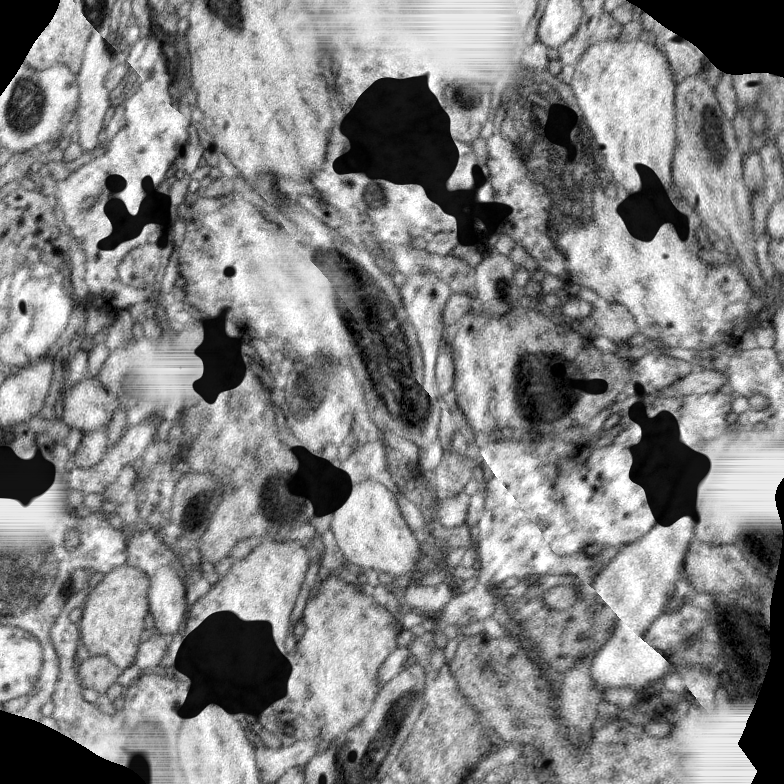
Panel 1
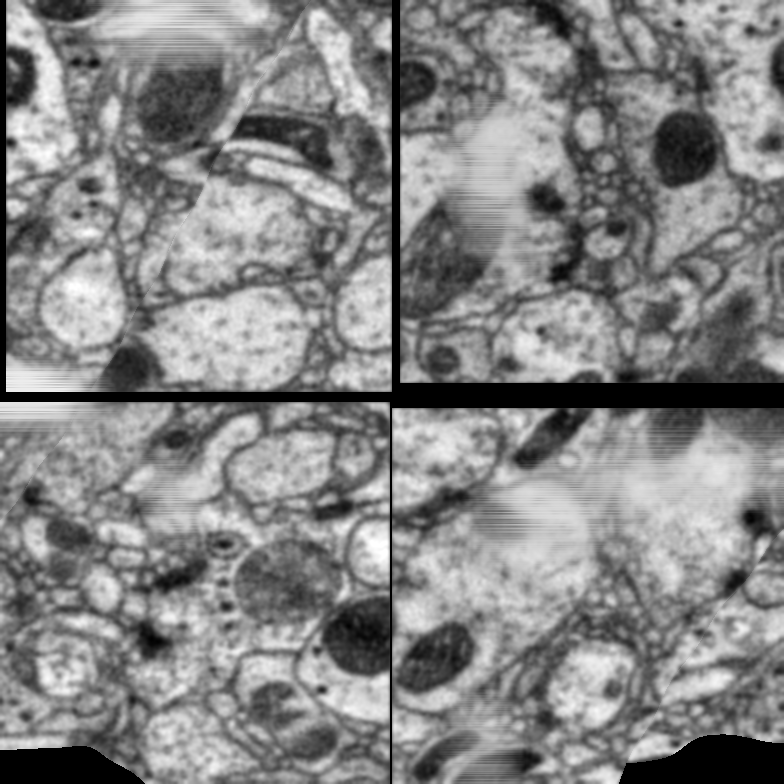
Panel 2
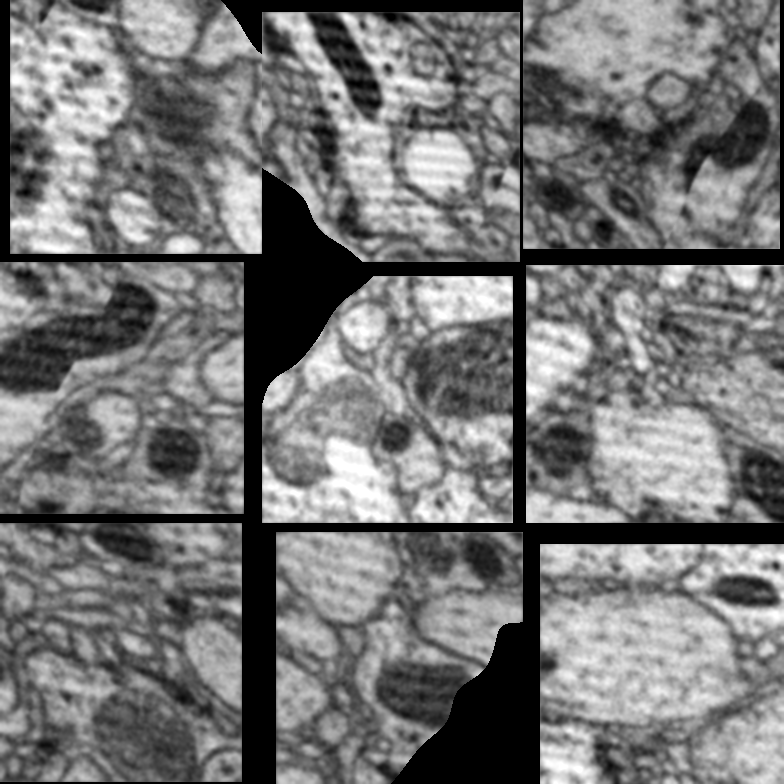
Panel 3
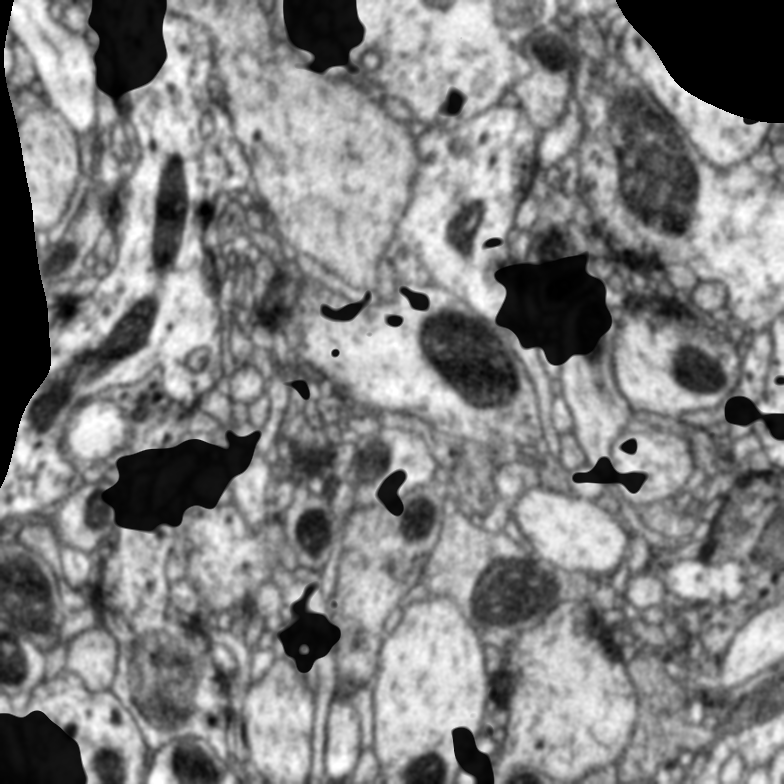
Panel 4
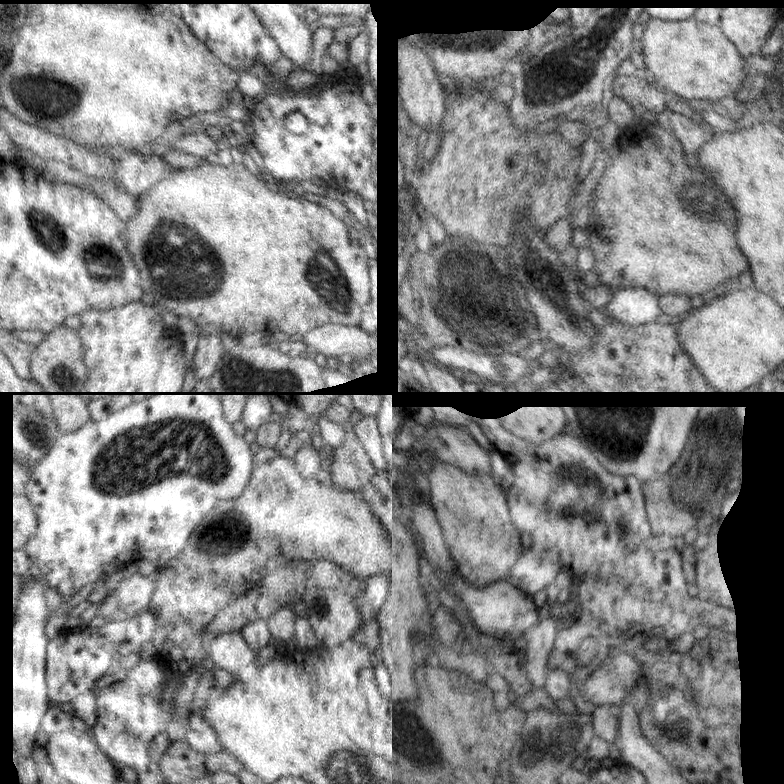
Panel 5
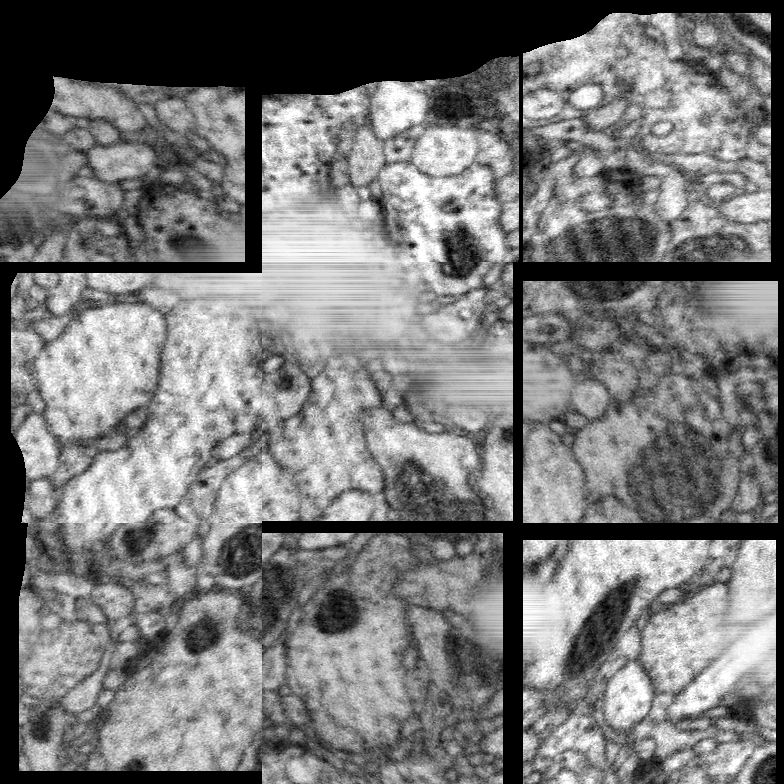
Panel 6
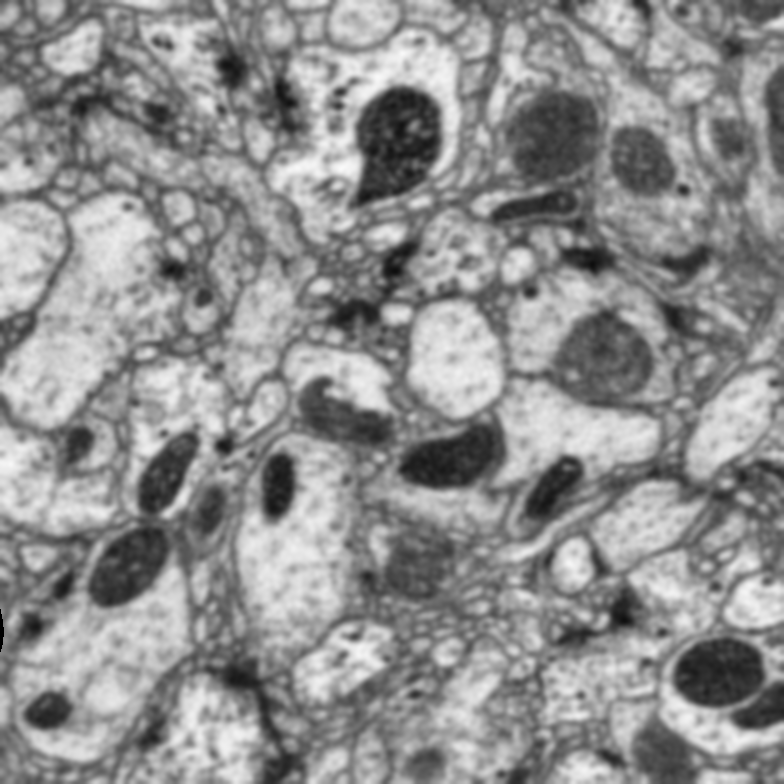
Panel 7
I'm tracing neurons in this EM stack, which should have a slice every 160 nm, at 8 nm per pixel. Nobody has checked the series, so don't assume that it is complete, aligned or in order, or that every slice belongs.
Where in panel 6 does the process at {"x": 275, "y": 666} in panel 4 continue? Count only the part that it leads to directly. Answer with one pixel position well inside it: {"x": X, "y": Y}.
{"x": 679, "y": 642}

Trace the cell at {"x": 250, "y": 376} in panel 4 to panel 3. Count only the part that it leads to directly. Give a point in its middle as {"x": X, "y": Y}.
{"x": 13, "y": 387}

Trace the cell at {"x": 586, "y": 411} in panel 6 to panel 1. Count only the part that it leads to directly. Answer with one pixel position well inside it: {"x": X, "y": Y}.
{"x": 431, "y": 599}

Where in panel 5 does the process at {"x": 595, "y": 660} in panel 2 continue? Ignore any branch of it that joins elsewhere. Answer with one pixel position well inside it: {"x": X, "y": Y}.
{"x": 337, "y": 152}

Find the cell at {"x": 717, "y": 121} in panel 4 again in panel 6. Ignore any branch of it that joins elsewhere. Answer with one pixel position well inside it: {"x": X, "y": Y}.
{"x": 107, "y": 365}

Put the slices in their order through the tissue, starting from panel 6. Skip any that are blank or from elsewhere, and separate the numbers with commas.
6, 7, 5, 2, 1, 3, 4

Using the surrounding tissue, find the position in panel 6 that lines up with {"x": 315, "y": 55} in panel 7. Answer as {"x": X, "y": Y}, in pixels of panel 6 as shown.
{"x": 400, "y": 159}

